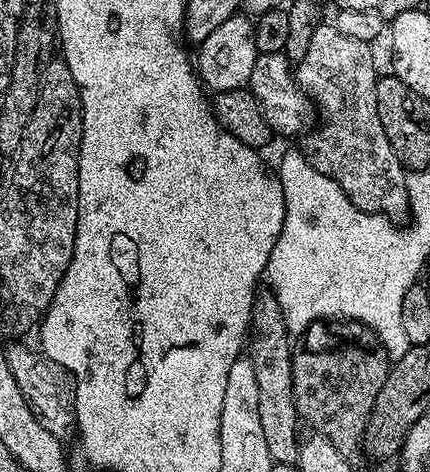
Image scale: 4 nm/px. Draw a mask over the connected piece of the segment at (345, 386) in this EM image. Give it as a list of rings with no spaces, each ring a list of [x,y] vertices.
[[[314,321],[300,334],[292,350],[294,401],[298,414],[309,421],[321,421],[320,432],[334,445],[362,444],[365,425],[371,419],[375,399],[389,378],[391,358],[366,325],[357,321]]]

